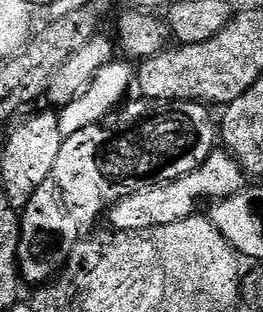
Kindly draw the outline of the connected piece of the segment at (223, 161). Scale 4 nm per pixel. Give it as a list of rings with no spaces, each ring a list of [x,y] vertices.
[[[216,150],[203,164],[195,164],[190,170],[184,171],[176,180],[164,184],[146,184],[141,190],[133,190],[133,194],[123,196],[115,204],[110,205],[105,213],[110,227],[117,232],[125,230],[153,230],[153,226],[169,226],[169,222],[177,222],[186,216],[196,215],[202,200],[214,202],[223,200],[242,192],[245,187],[243,172],[245,168],[236,157],[226,150]]]

